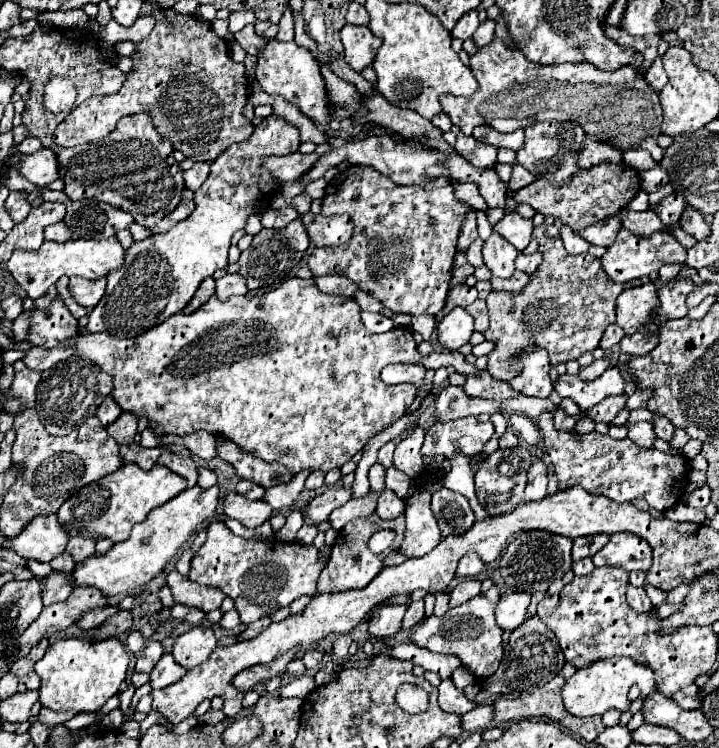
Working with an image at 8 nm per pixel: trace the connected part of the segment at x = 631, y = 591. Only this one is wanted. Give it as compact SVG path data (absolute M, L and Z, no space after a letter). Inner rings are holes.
M627 586L627 602L631 604L631 608L635 608L637 612L649 612L651 610L651 600L645 592L643 586Z

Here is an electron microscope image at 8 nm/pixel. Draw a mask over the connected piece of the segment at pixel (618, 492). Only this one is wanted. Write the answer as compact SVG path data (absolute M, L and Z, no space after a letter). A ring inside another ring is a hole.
M541 412L537 428L543 432L543 444L559 480L559 490L581 486L591 494L601 494L617 502L643 498L651 508L663 512L681 500L687 480L687 458L683 454L661 452L655 448L639 448L633 440L613 440L609 434L589 432L577 434L553 428L553 414Z

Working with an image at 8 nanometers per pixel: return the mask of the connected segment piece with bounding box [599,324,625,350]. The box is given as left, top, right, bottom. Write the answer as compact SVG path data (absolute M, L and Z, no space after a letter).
M611 324L611 326L603 332L603 340L601 340L599 344L601 344L601 348L603 348L603 350L609 350L609 348L611 348L611 346L615 346L623 336L625 336L625 334L623 334L623 330L621 330L617 324Z

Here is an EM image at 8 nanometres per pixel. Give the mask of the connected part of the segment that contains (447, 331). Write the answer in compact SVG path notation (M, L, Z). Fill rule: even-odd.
M453 308L437 326L437 338L447 350L467 344L473 334L473 320L465 308Z

